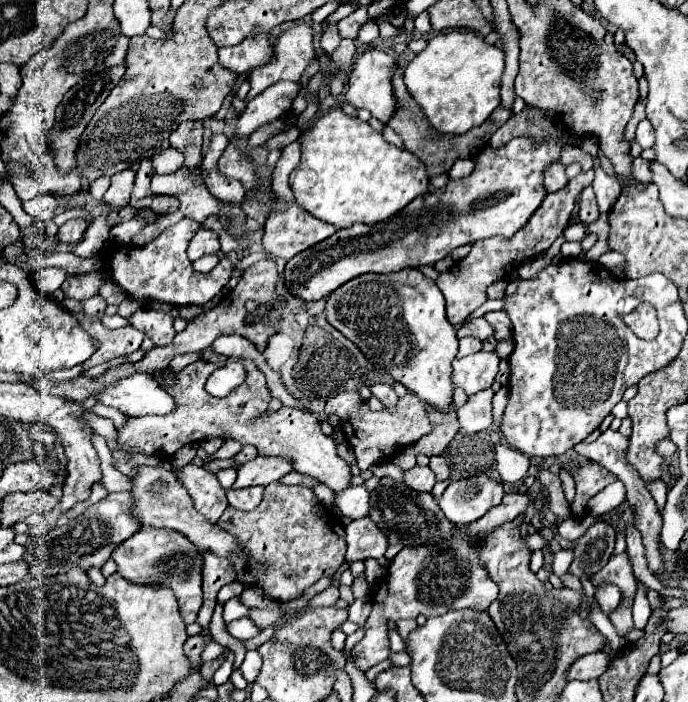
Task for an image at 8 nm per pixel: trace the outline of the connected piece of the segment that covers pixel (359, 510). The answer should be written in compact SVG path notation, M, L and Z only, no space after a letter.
M351 485L351 489L347 489L347 493L335 495L335 505L341 511L341 515L345 515L349 519L369 517L369 511L371 511L369 491L365 489L365 485Z

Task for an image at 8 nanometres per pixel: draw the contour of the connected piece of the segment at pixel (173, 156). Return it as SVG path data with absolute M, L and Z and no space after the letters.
M167 149L165 153L155 153L151 157L151 163L153 163L153 169L157 175L175 173L177 169L183 167L183 161L185 161L185 155L177 149Z

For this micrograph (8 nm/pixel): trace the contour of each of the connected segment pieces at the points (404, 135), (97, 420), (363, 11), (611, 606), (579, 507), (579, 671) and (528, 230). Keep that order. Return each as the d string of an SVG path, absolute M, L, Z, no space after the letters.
M397 69L395 77L393 77L393 87L395 87L395 97L397 97L397 101L399 101L399 109L395 111L395 117L391 117L391 121L389 121L387 125L403 139L405 149L411 151L413 155L417 155L417 157L427 165L427 173L429 173L429 175L449 173L449 169L453 167L453 163L455 163L457 159L475 157L475 155L487 145L487 141L491 139L491 135L511 117L511 111L509 111L509 109L497 107L497 109L491 113L491 117L489 117L483 125L471 129L469 133L465 133L465 135L445 135L445 133L437 131L437 129L427 121L423 109L421 109L421 107L415 103L415 99L407 93L407 87L405 87L405 83L403 83L403 71L401 71L401 69Z
M90 411L83 415L83 419L89 423L94 432L106 439L107 445L111 451L125 451L117 442L117 432L115 431L114 424L110 419L99 417Z
M357 7L349 17L341 19L337 23L337 29L339 29L339 35L341 37L349 37L349 39L355 39L357 33L359 33L359 27L369 21L369 15L367 15L367 7Z
M603 583L595 589L595 601L599 605L599 609L609 617L617 607L619 607L619 601L621 601L621 589L613 583Z
M585 463L583 467L579 467L575 471L575 485L577 485L577 495L575 495L575 503L571 507L573 515L577 515L579 519L583 519L585 513L585 505L587 499L597 495L601 491L601 487L607 487L609 483L613 483L617 477L613 473L609 473L607 469L603 469L601 465L595 463Z
M601 651L591 653L591 655L583 655L569 667L567 681L573 681L573 679L581 679L581 681L597 679L607 671L607 665L609 665L609 659Z
M593 171L579 173L563 189L559 189L555 193L547 193L543 203L539 205L539 209L527 221L527 225L523 229L519 229L519 233L515 233L511 239L489 237L489 239L477 241L477 243L473 243L473 247L471 247L471 251L469 251L469 255L465 259L461 259L449 271L439 275L437 287L441 289L443 297L445 297L446 317L454 327L459 326L477 307L481 307L487 301L487 293L485 293L487 287L493 281L507 277L505 267L517 267L517 265L521 265L525 261L525 257L535 257L535 255L539 255L539 253L549 249L549 245L567 227L571 211L573 211L573 205L575 205L573 201L577 199L577 195L581 193L581 189L585 185L591 185L591 181L593 181Z

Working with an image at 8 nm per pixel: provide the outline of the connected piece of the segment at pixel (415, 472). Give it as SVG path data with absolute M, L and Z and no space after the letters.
M415 465L413 469L405 471L405 485L415 493L429 493L435 485L435 475L429 467Z

